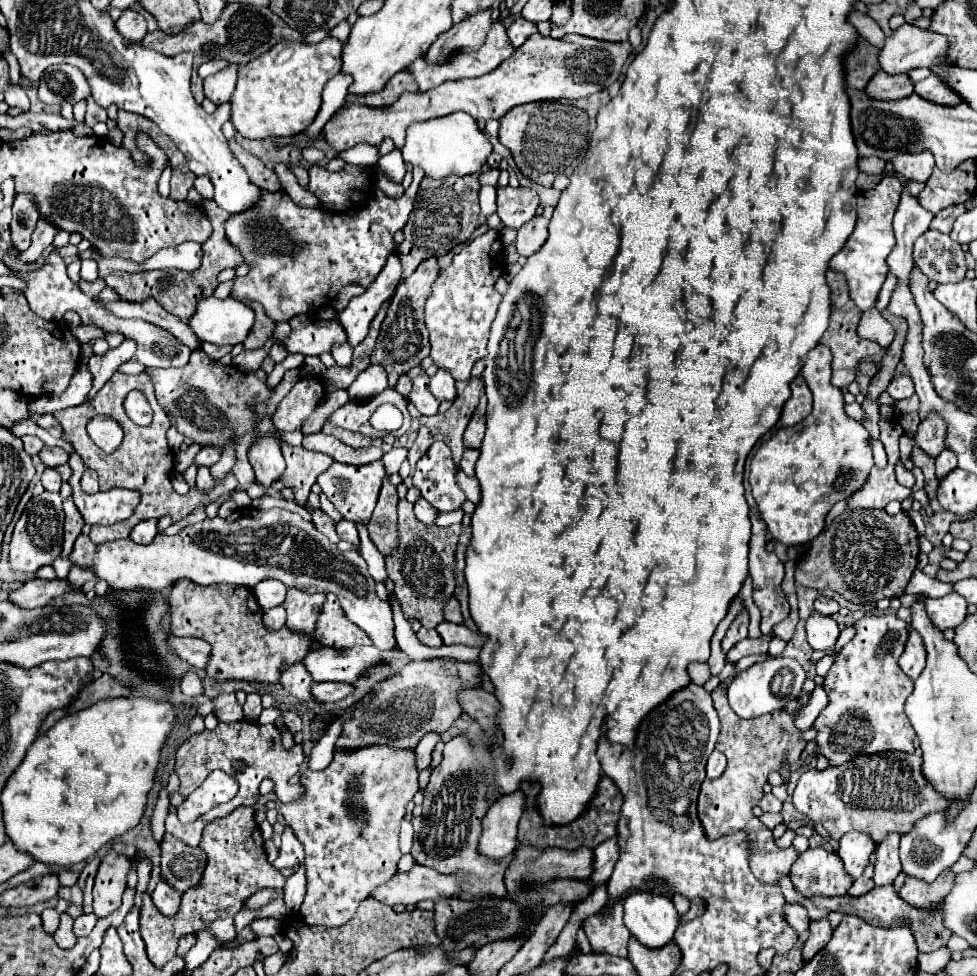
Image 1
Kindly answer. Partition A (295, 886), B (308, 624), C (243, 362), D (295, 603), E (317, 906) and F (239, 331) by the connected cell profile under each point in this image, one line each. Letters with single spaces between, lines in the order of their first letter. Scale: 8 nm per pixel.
A
B D
C
E
F

